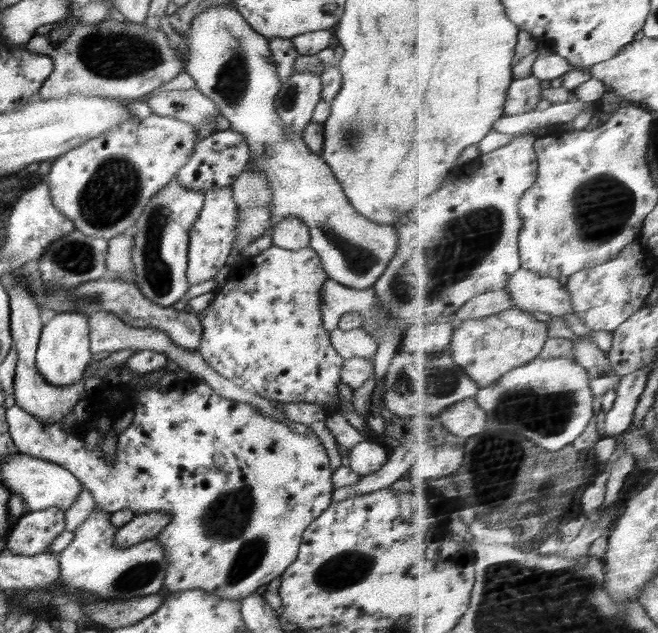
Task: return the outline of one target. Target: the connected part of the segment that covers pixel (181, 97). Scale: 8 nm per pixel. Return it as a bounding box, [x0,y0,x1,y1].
[144,86,220,143]

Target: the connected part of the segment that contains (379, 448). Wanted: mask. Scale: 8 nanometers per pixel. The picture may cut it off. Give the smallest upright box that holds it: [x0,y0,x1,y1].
[350,440,389,477]

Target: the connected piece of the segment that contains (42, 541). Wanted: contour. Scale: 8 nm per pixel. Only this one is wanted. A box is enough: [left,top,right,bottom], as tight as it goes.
[5,506,64,556]

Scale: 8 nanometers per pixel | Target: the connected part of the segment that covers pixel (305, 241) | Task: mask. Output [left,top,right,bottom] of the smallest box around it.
[273,215,309,250]

